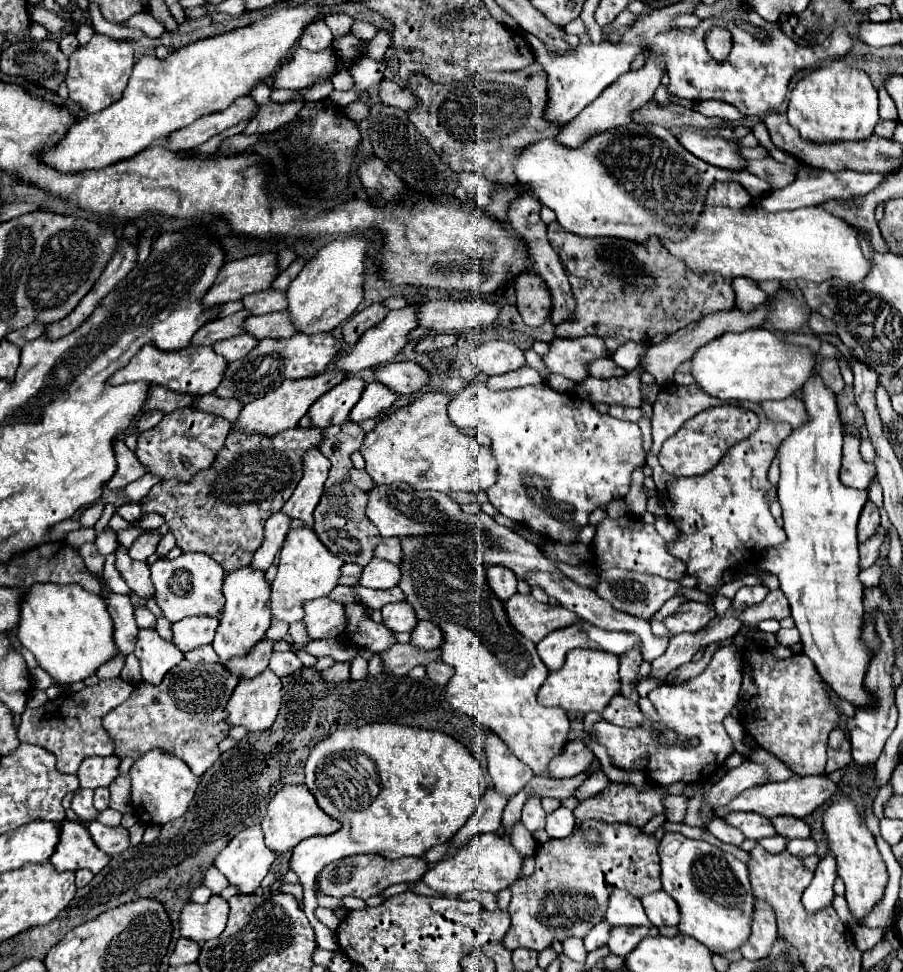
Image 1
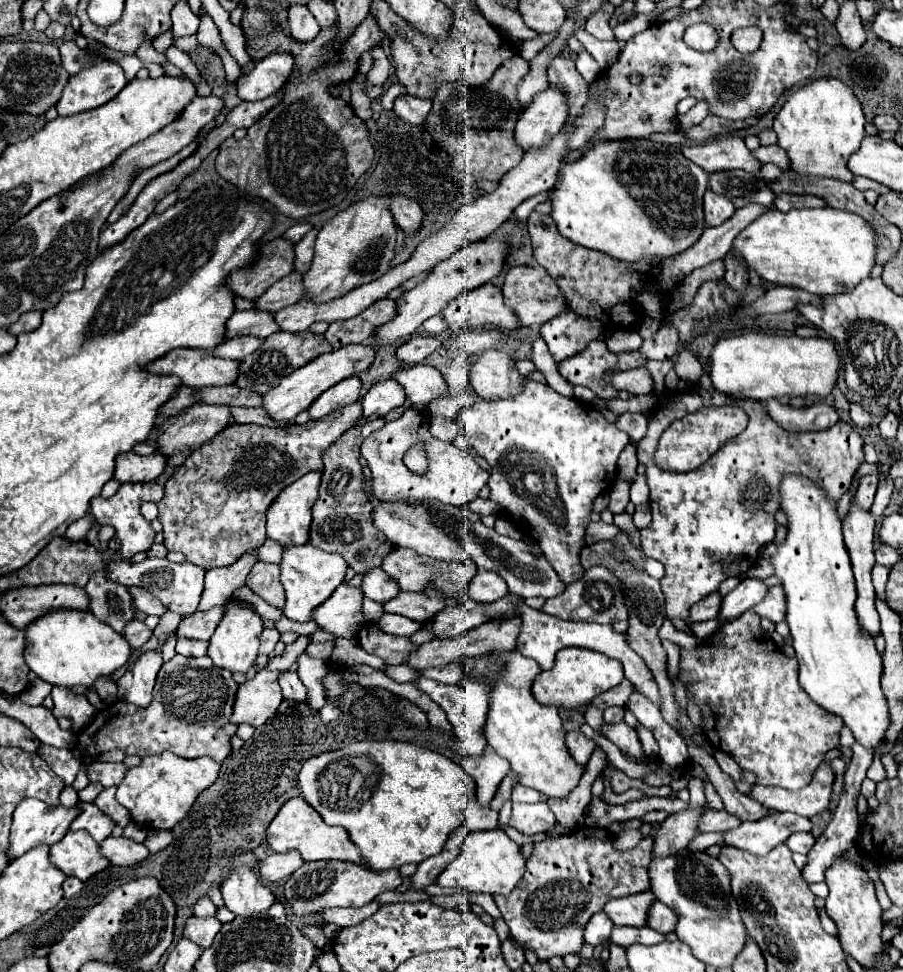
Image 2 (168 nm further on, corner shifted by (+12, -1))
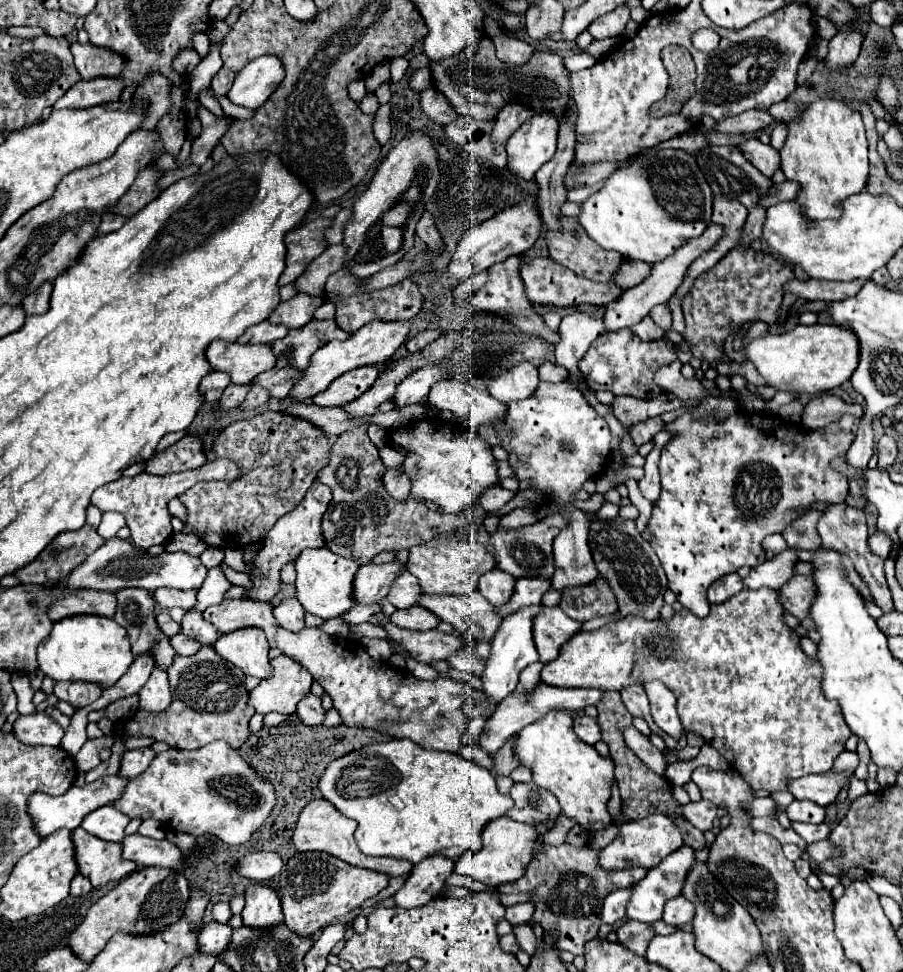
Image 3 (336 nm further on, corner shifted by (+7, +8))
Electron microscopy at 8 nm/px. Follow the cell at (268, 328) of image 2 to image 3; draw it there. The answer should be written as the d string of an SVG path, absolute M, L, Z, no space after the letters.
M297 294L291 300L279 302L277 308L269 314L267 320L273 322L273 324L283 324L287 328L301 328L313 318L313 312L319 306L321 306L321 298L319 296Z

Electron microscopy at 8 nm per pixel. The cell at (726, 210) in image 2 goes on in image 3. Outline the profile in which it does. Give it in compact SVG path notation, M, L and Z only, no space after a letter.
M717 196L713 198L713 222L725 228L725 236L709 254L703 254L701 258L697 258L697 262L693 262L693 266L689 266L683 284L677 288L679 300L683 300L683 296L693 288L693 282L697 280L699 274L713 268L731 248L737 246L745 218L747 218L747 210L745 206L741 206L741 202L731 198L717 198Z

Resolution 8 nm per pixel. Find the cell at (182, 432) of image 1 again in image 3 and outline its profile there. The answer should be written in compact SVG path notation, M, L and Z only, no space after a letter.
M229 384L229 386L225 388L225 392L223 392L223 396L219 398L219 408L221 408L221 410L233 410L233 408L237 408L237 406L245 400L247 392L249 392L249 386L247 386L247 384L245 384L245 386Z

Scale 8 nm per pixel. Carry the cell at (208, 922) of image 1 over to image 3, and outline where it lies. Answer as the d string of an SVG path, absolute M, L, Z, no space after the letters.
M207 922L199 930L199 950L205 954L219 956L231 940L231 926L219 922Z

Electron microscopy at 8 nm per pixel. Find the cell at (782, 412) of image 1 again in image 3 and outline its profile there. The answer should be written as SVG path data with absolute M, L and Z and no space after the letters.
M823 394L823 396L817 396L817 398L809 400L809 404L803 410L801 424L809 430L817 430L817 428L823 428L831 422L837 422L847 412L857 416L857 418L863 416L863 408L859 404L849 406L833 394Z

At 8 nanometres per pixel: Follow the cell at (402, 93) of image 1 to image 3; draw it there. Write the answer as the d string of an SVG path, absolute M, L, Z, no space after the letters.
M433 86L427 88L427 90L423 90L423 92L419 94L419 104L421 104L421 110L423 110L433 122L437 122L437 124L441 124L441 126L445 126L445 124L449 124L451 120L457 118L455 110L449 106L447 98L445 98L439 90L435 90Z

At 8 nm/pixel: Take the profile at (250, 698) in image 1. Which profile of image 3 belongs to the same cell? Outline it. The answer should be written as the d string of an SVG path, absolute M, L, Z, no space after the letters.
M285 654L271 660L271 666L273 676L261 680L259 686L249 692L249 706L259 714L293 714L297 702L309 692L313 676Z

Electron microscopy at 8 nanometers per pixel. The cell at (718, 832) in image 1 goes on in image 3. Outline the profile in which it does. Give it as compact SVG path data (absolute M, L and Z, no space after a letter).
M793 800L787 808L785 814L791 822L811 822L811 824L821 824L825 818L825 810L809 800Z

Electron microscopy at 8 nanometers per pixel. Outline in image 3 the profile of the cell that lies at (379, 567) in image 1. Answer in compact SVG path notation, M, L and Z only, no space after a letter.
M401 572L393 580L393 586L389 588L387 600L395 608L409 608L409 606L417 604L417 596L419 594L421 594L421 588L419 588L417 578L413 578L413 574L409 574L409 572Z

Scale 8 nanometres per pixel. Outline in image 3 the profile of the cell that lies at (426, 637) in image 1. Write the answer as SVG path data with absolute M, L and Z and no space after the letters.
M521 578L515 584L513 596L505 606L495 606L501 618L525 608L525 606L541 606L541 596L551 588L551 582L545 578Z

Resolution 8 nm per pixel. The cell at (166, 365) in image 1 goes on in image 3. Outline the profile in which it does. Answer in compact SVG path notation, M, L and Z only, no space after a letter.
M213 340L205 356L213 370L227 372L233 384L249 384L257 374L275 366L269 344L227 344Z

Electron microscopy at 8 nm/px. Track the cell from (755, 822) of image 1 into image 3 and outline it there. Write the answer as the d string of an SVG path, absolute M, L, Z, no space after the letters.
M699 800L699 802L689 802L683 806L683 816L693 824L697 826L699 830L711 830L713 828L713 822L717 818L717 806L705 802L705 800Z

